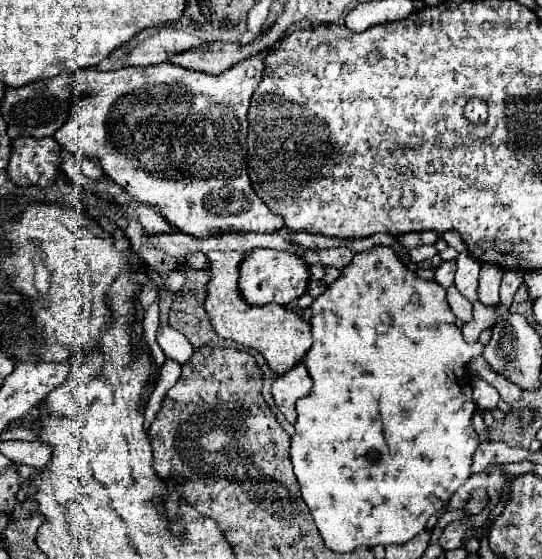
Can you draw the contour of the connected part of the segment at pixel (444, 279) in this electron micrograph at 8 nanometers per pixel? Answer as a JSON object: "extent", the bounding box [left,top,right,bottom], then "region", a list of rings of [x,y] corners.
{"extent":[435,260,455,288],"region":[[[449,260],[449,262],[443,262],[437,270],[435,270],[435,280],[443,286],[443,288],[451,288],[455,282],[455,260]]]}

